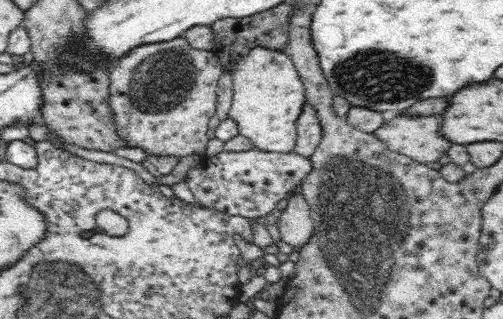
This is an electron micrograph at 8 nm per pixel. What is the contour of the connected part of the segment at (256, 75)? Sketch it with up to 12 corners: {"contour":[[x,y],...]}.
{"contour":[[284,50],[236,65],[229,117],[256,148],[292,152],[307,95]]}

